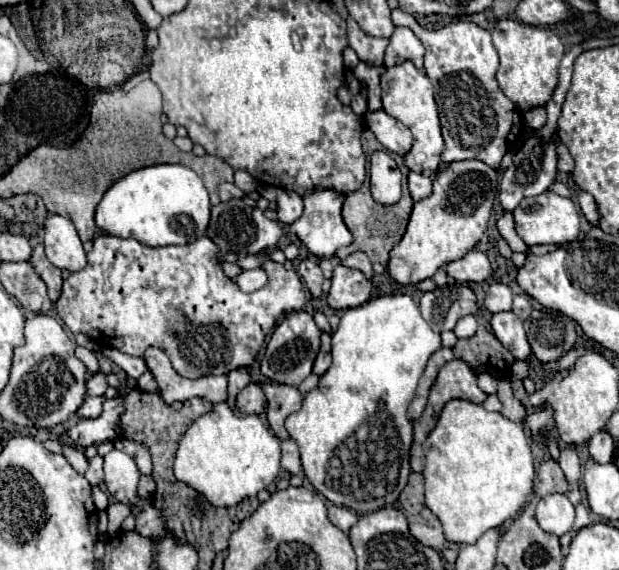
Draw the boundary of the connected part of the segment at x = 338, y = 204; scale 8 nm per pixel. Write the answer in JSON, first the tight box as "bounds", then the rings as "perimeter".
{"bounds":[291,191,353,259],"perimeter":[[[313,191],[311,195],[303,197],[305,201],[305,211],[303,215],[291,225],[291,233],[295,233],[301,243],[309,249],[311,255],[319,257],[319,259],[333,259],[335,251],[339,247],[345,247],[353,241],[351,231],[345,227],[343,217],[341,217],[341,207],[343,207],[343,193],[337,191]]]}

